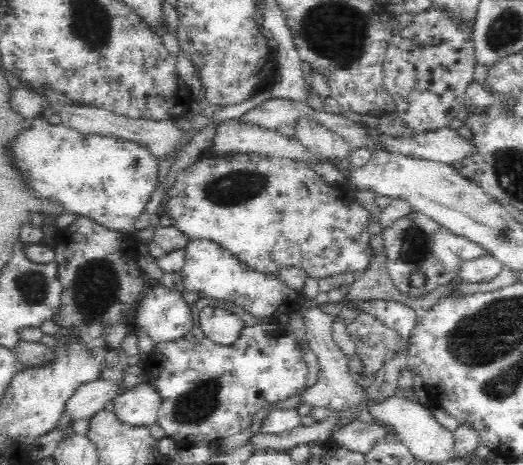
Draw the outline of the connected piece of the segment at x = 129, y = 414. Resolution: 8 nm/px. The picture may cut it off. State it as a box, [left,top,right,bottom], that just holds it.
[109,383,161,426]

